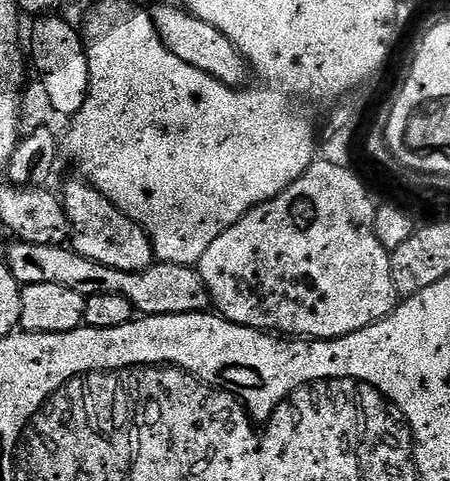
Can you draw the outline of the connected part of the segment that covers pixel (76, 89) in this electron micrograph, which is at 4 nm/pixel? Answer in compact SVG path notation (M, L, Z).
M42 16L30 30L30 58L34 61L34 70L38 73L38 82L42 85L42 94L50 101L50 106L66 120L74 117L84 108L88 96L88 60L84 38L62 18Z

